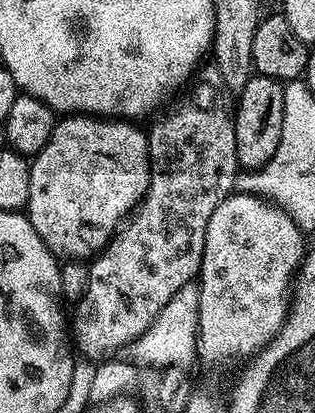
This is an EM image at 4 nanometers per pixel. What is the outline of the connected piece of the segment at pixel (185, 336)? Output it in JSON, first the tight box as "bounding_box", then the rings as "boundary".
{"bounding_box":[118,285,199,370],"boundary":[[[196,285],[183,286],[173,296],[173,300],[165,306],[158,317],[155,318],[154,324],[146,334],[119,350],[118,361],[133,364],[140,370],[146,368],[155,368],[162,370],[168,366],[190,367],[194,358],[197,358],[198,345],[198,323],[199,323],[199,291]]]}

